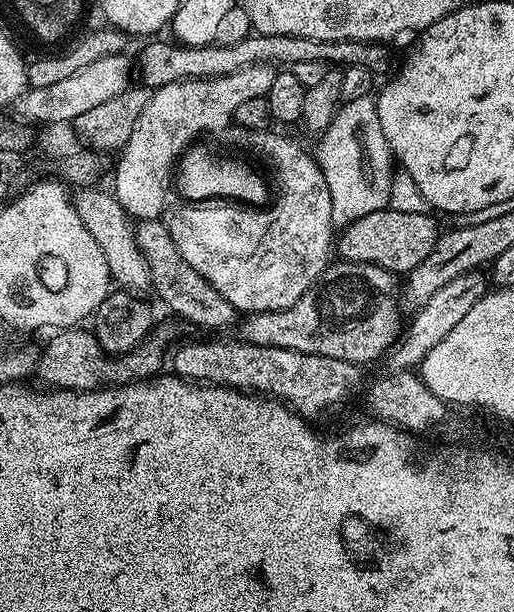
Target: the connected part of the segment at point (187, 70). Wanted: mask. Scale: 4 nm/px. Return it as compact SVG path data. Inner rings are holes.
M250 34L245 40L225 47L217 43L211 43L205 47L186 47L180 42L168 44L165 40L157 39L161 38L153 38L146 43L150 44L138 54L137 60L135 56L136 71L137 68L141 71L140 83L150 90L162 88L179 80L208 80L210 76L226 76L252 64L292 66L295 62L324 60L329 66L363 66L381 78L388 77L394 67L393 56L389 53L390 45L371 40L320 40L298 36ZM389 67L391 67L390 72Z

